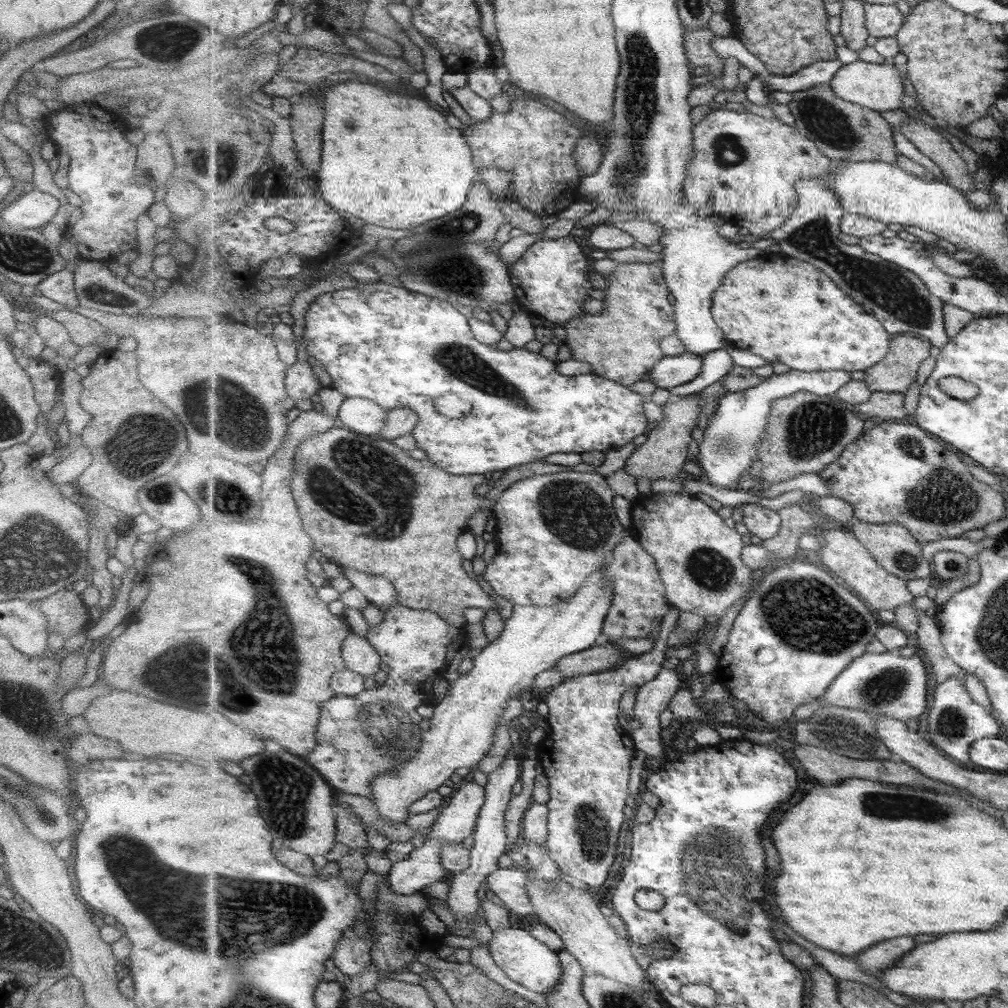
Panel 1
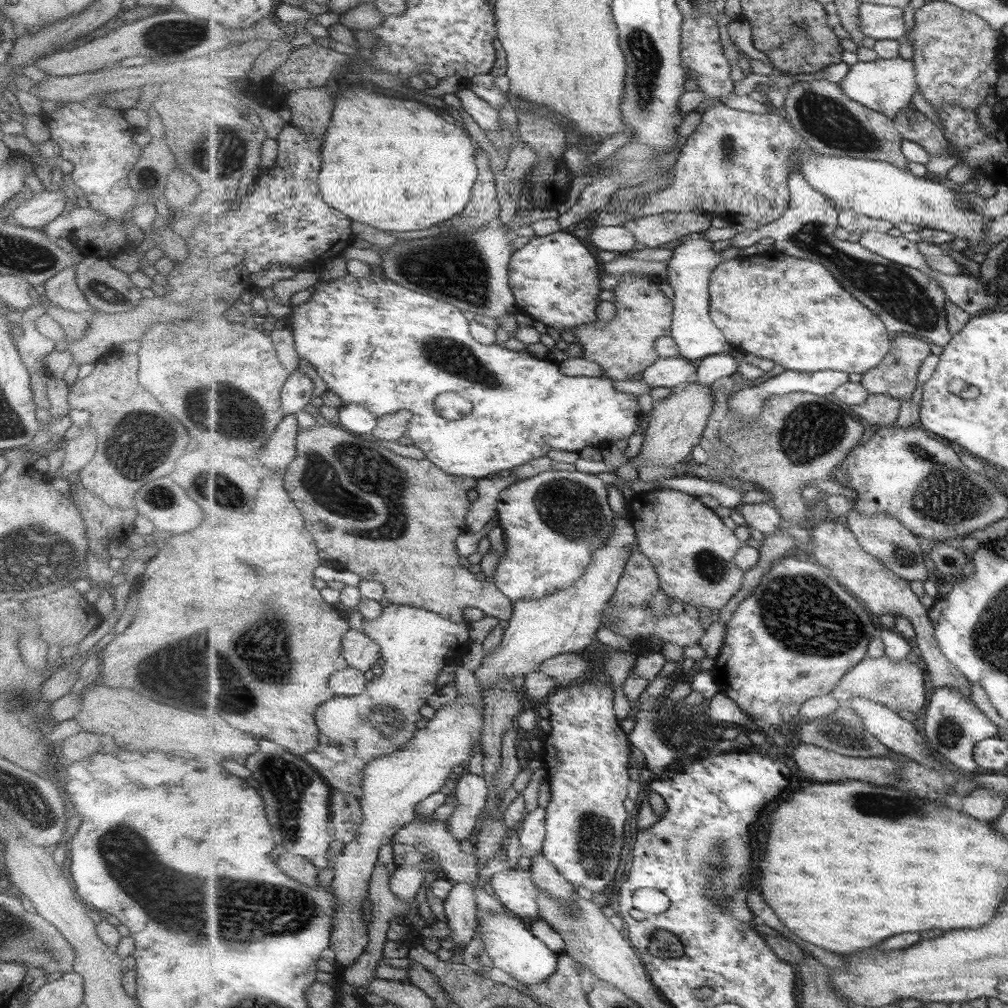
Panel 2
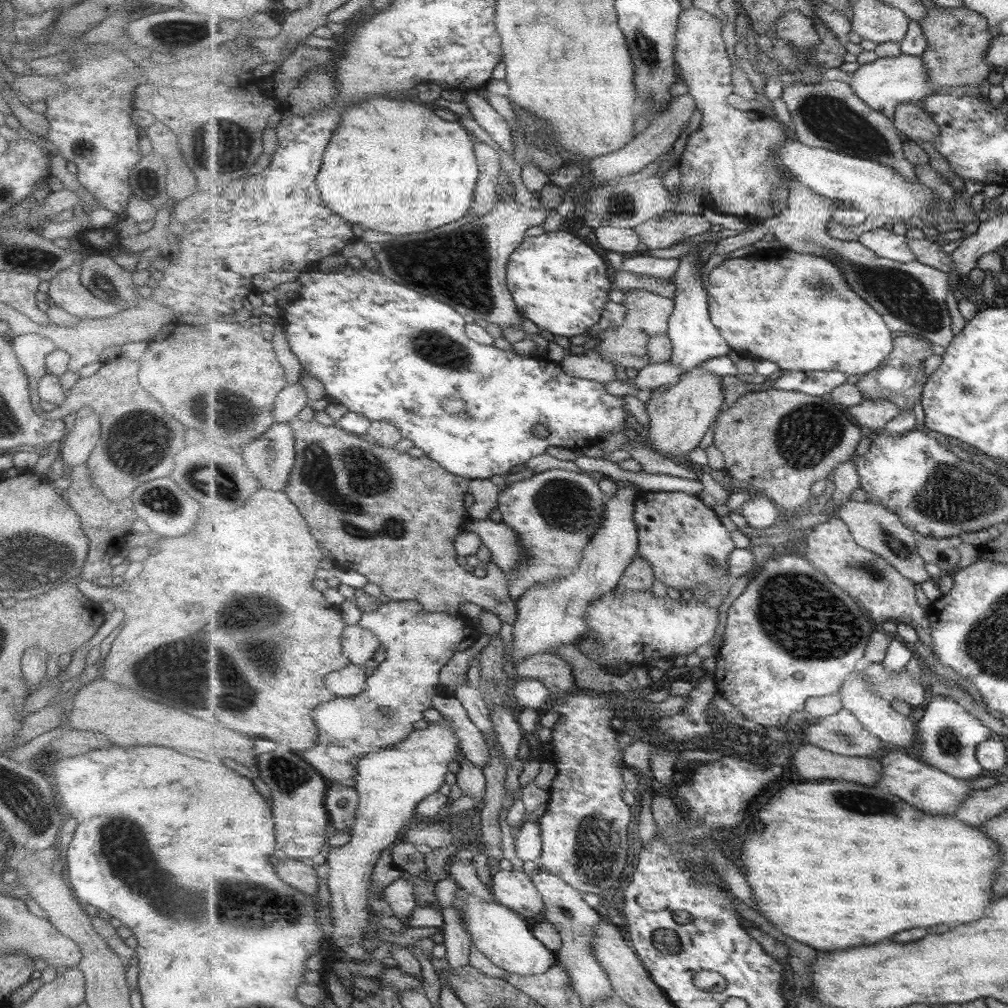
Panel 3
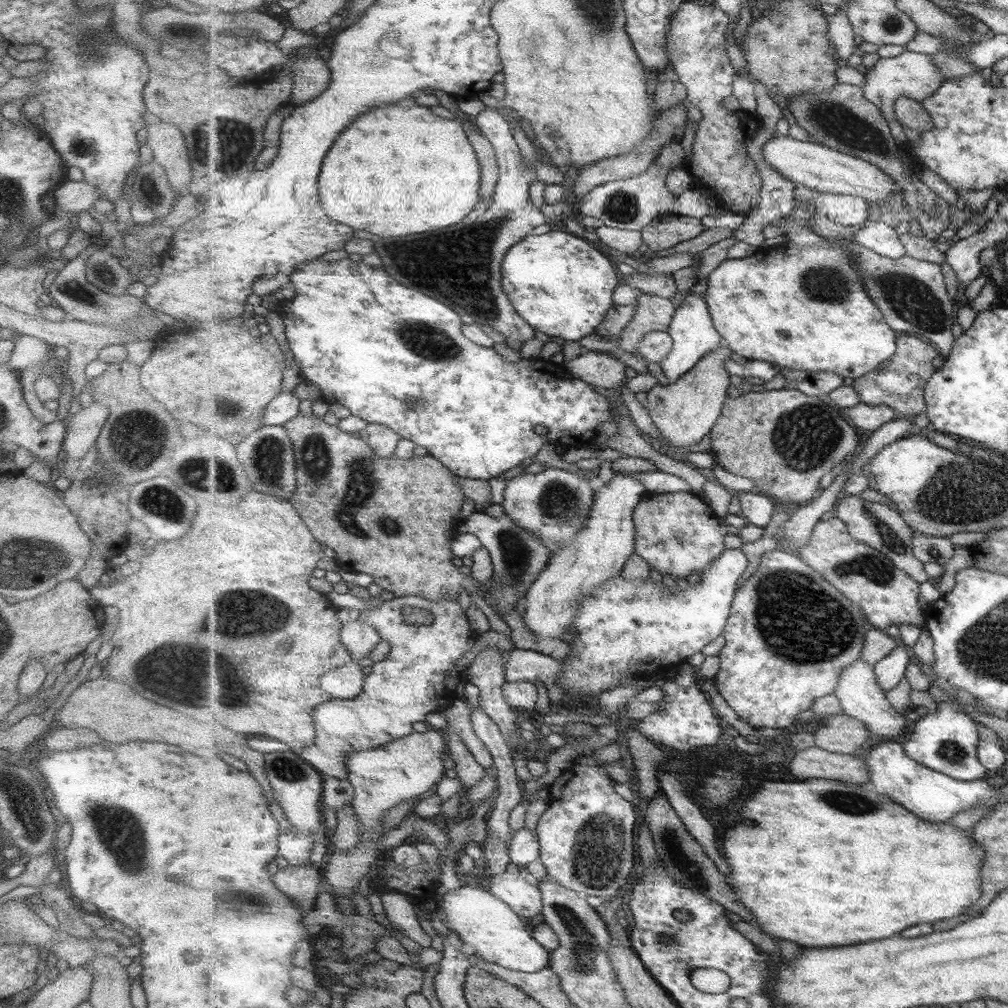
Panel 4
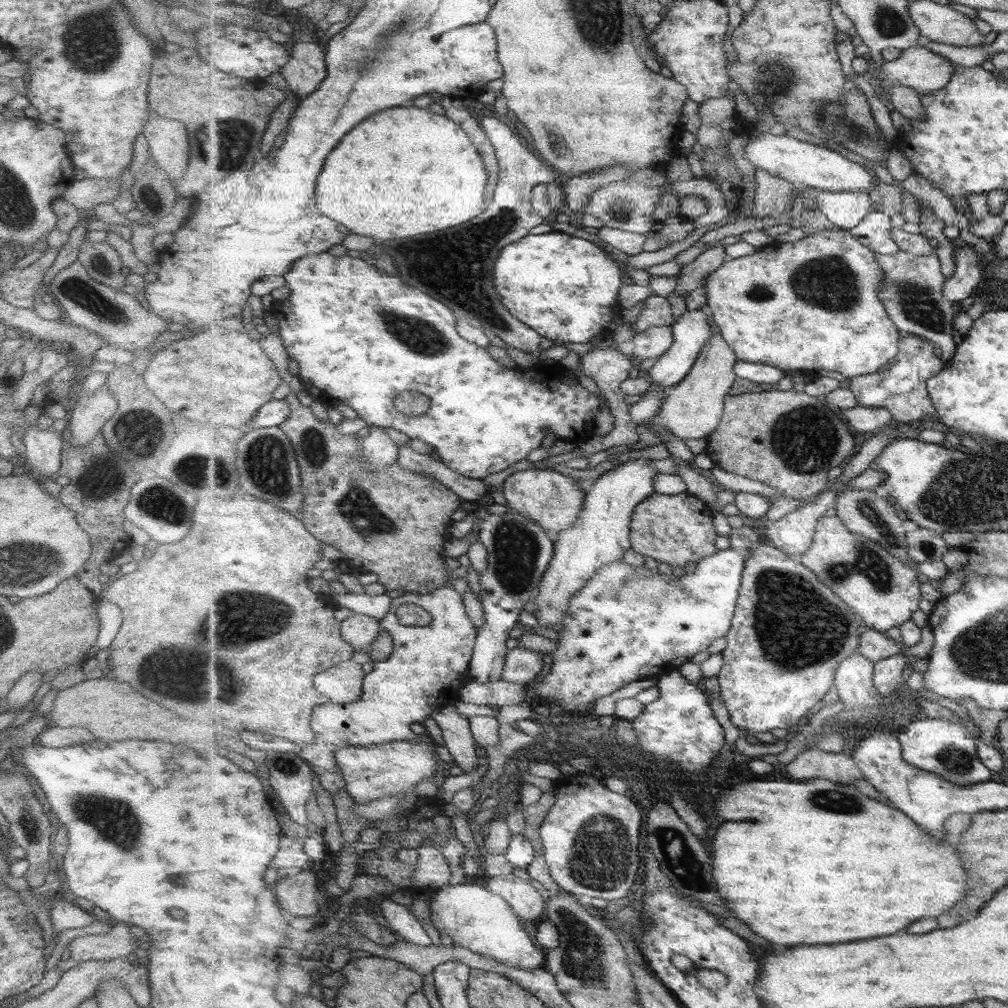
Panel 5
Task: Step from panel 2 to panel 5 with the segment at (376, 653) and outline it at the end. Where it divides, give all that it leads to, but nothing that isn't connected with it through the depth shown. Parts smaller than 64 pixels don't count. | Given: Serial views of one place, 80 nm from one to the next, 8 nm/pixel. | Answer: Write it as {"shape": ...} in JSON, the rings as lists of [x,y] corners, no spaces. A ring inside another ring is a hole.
{"shape":[[[355,613],[342,621],[342,635],[359,651],[371,646],[381,634],[380,621],[371,616]]]}

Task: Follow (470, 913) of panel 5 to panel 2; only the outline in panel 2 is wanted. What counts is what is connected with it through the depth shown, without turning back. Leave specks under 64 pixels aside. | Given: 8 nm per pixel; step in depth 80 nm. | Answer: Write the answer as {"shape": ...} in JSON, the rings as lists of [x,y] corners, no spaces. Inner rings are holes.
{"shape":[[[506,910],[499,913],[485,912],[480,919],[479,933],[484,936],[485,948],[495,966],[511,974],[515,980],[524,984],[539,984],[557,972],[561,954],[539,940],[517,914],[511,914]]]}

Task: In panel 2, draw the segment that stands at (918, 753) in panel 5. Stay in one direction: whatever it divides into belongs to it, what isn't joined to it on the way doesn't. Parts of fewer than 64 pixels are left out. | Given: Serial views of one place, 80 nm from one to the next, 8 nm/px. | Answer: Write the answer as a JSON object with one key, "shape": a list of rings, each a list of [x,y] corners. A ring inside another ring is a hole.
{"shape":[[[957,687],[935,689],[925,710],[923,735],[930,747],[956,771],[965,774],[973,775],[975,770],[980,770],[974,756],[977,743],[1004,734],[1001,728],[993,720],[989,720]]]}

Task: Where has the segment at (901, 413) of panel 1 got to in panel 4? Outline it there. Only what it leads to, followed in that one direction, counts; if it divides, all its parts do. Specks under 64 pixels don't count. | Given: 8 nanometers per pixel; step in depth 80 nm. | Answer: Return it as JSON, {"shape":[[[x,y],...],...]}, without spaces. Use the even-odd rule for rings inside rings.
{"shape":[[[859,403],[854,407],[842,410],[849,417],[854,427],[875,432],[898,418],[896,410],[889,405],[870,405]]]}

